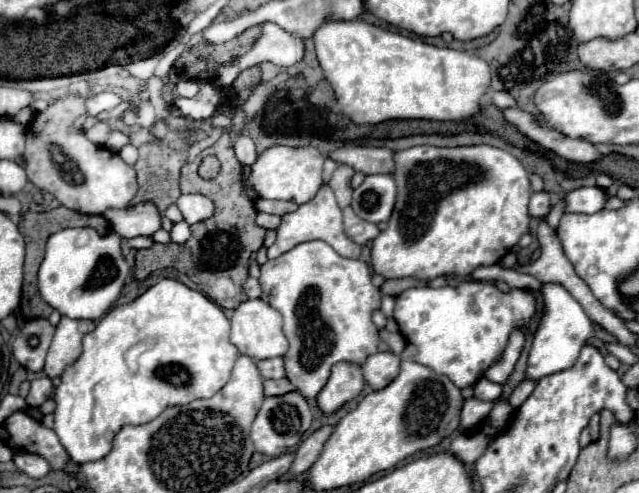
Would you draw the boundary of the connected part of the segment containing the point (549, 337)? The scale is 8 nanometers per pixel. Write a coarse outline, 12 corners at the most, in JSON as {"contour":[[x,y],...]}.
{"contour":[[544,284],[526,378],[570,368],[592,328],[564,286]]}

